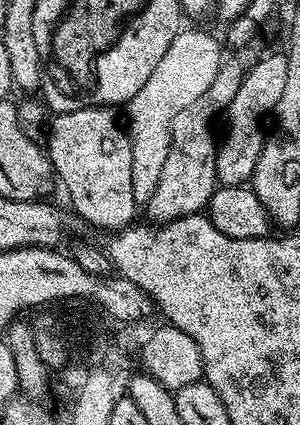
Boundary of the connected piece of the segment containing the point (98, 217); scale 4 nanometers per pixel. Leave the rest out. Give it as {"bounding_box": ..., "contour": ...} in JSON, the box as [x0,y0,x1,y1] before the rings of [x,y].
{"bounding_box":[47,107,139,230],"contour":[[[108,107],[56,113],[47,128],[47,151],[56,179],[69,191],[74,210],[95,228],[120,230],[134,223],[139,206],[131,191],[129,133],[113,112]]]}

